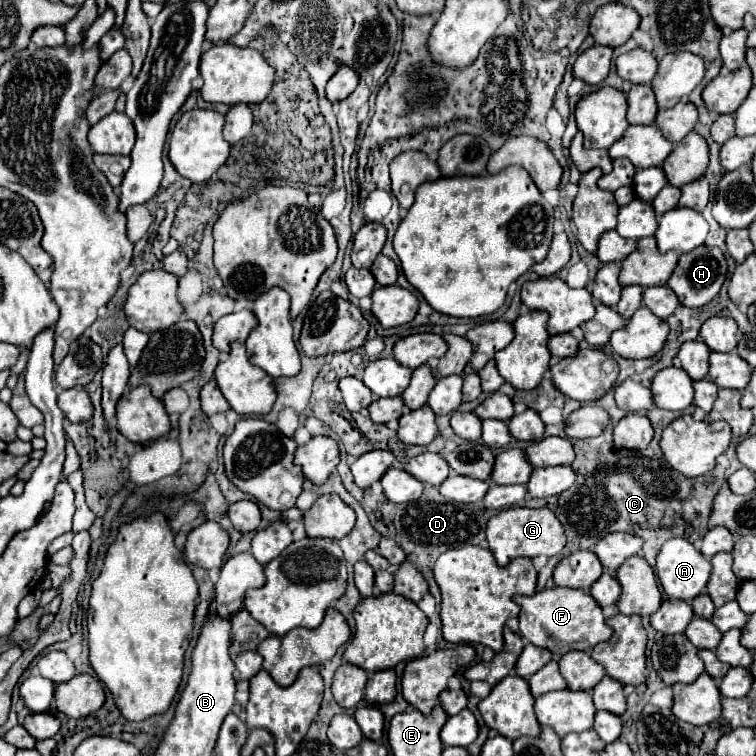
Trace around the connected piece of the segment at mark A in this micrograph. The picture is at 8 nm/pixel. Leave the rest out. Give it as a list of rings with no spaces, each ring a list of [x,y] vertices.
[[[672,538],[658,552],[656,574],[668,598],[692,602],[692,598],[706,592],[710,560],[686,538]]]

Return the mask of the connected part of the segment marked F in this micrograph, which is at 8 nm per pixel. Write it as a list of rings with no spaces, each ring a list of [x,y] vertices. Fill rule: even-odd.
[[[550,588],[532,596],[516,596],[514,600],[520,604],[520,636],[534,646],[550,650],[554,656],[562,656],[570,650],[590,650],[612,636],[612,628],[604,622],[602,608],[586,590]]]

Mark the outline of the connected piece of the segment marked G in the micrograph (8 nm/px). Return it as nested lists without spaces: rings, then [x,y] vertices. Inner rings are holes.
[[[512,506],[492,516],[486,526],[486,540],[490,544],[490,552],[494,554],[500,566],[506,566],[510,560],[518,556],[526,556],[526,558],[534,558],[540,554],[556,556],[566,544],[562,524],[548,508],[534,510],[534,508],[522,508],[522,506]]]

